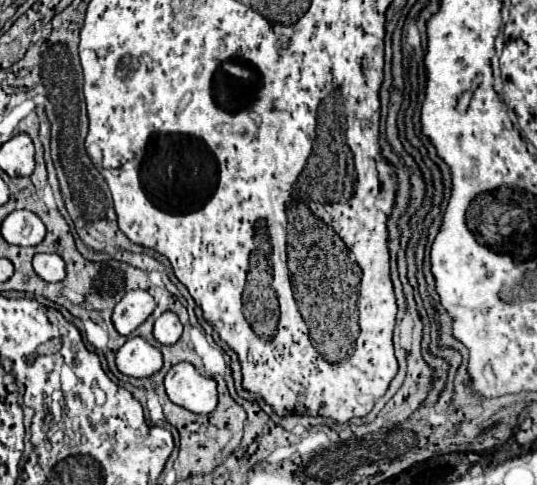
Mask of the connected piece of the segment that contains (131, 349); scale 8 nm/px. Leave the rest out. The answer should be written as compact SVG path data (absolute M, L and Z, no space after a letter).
M130 337L116 353L120 373L130 377L150 377L162 369L162 353L144 337Z

